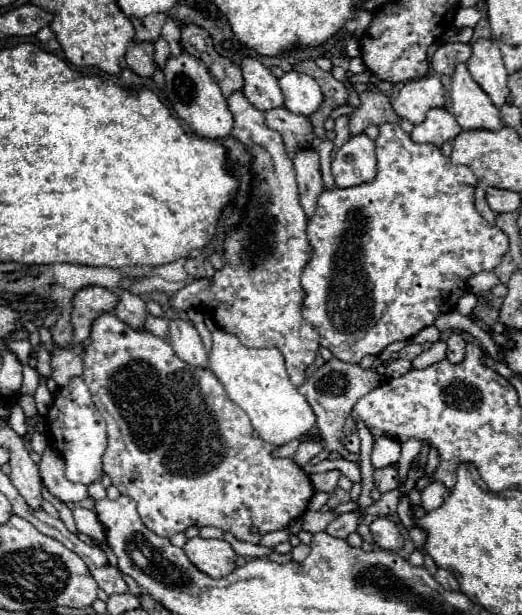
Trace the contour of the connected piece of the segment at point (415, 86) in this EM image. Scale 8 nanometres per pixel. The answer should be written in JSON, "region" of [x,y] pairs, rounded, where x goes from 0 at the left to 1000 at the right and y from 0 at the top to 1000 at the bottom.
{"region":[[[816,122],[808,128],[774,135],[747,167],[766,193],[782,193],[801,203],[812,197],[824,177],[851,171],[851,141],[835,122]]]}

